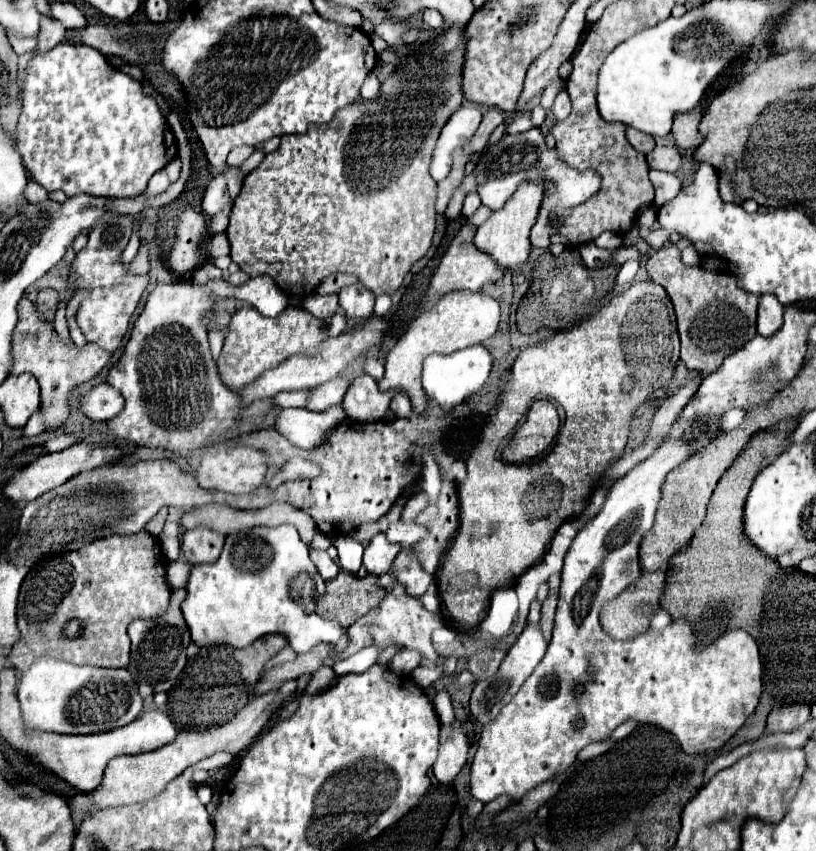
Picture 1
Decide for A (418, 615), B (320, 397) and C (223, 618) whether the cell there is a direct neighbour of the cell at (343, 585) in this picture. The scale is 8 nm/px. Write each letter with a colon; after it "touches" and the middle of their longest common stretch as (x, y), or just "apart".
A: touches (373, 608)
B: apart
C: touches (320, 615)

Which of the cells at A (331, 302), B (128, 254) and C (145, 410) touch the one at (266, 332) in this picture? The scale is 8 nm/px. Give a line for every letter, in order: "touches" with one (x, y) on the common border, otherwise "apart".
A: touches (317, 317)
B: apart
C: touches (221, 379)

